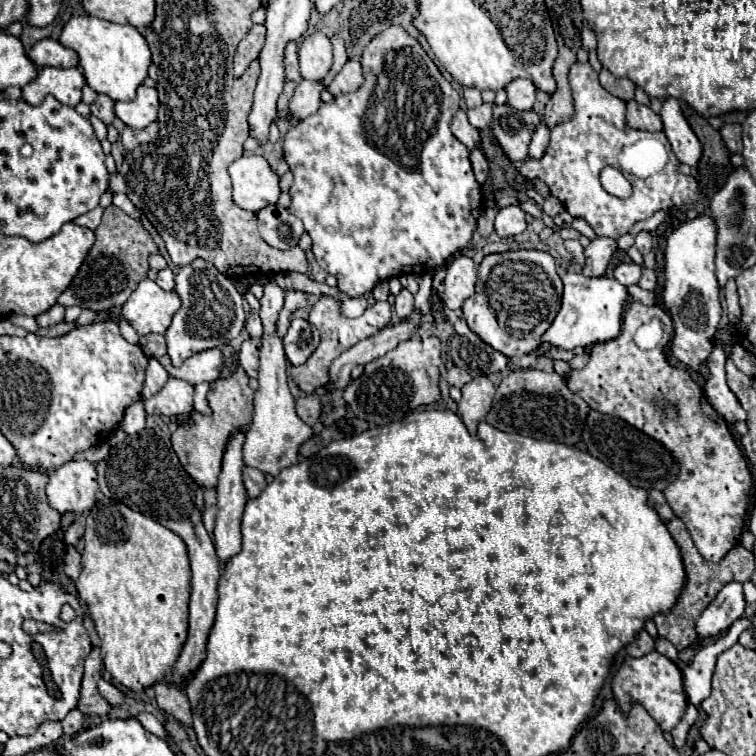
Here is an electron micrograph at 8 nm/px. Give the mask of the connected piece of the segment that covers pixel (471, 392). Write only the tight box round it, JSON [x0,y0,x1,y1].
[458,375,496,433]

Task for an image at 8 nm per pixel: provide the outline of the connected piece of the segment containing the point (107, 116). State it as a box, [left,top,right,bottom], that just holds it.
[92,95,116,125]

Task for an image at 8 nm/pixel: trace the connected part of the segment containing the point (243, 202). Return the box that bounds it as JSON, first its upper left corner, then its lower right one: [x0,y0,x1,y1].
[228,155,280,211]

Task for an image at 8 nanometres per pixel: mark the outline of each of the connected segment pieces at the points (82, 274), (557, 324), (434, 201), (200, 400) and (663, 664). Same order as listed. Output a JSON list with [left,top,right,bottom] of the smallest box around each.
[[58,205,158,311],[544,271,628,351],[284,25,484,297],[194,383,212,416],[612,651,688,733]]

